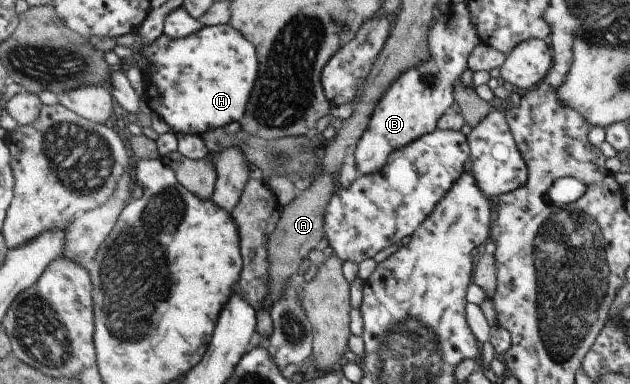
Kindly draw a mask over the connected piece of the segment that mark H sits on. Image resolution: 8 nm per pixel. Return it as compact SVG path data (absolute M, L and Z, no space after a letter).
M230 23L202 27L184 38L175 39L164 33L140 48L139 57L147 59L151 65L151 69L144 72L144 97L152 112L175 133L196 136L210 134L210 130L223 128L232 122L240 123L250 106L261 68L257 46Z

